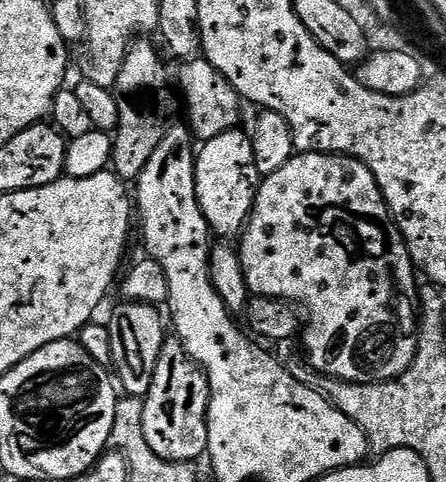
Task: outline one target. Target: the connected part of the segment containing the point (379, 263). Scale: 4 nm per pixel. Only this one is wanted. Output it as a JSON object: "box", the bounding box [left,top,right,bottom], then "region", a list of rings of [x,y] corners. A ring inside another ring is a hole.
{"box":[237,152,420,384],"region":[[[299,152],[291,160],[285,162],[275,173],[262,177],[259,192],[255,195],[255,205],[251,211],[251,219],[247,221],[246,228],[241,233],[237,251],[239,261],[245,270],[247,287],[255,296],[275,296],[279,300],[296,302],[307,300],[307,316],[305,312],[305,327],[301,332],[303,348],[307,351],[306,363],[314,371],[323,376],[332,376],[338,380],[348,380],[350,384],[379,384],[382,380],[395,380],[413,362],[419,345],[419,318],[420,305],[417,303],[417,269],[411,262],[411,255],[407,244],[403,240],[395,219],[383,201],[383,191],[373,178],[373,174],[365,165],[354,156],[332,154],[330,152]]]}

